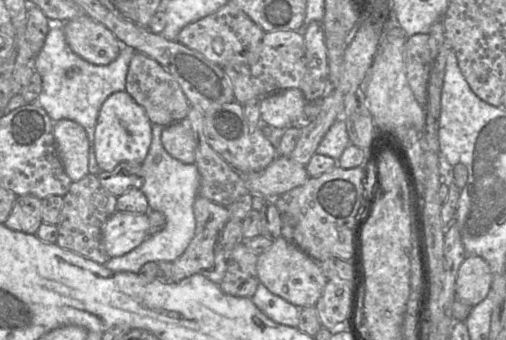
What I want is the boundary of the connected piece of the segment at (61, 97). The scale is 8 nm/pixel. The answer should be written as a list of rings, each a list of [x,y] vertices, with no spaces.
[[[53,23],[42,49],[32,60],[33,69],[42,78],[42,91],[36,103],[46,111],[54,123],[67,119],[85,129],[89,140],[89,174],[98,176],[101,173],[94,148],[94,133],[99,111],[110,95],[125,91],[129,63],[135,52],[132,47],[121,44],[118,57],[110,64],[104,66],[91,64],[71,50],[66,42],[62,25]]]

